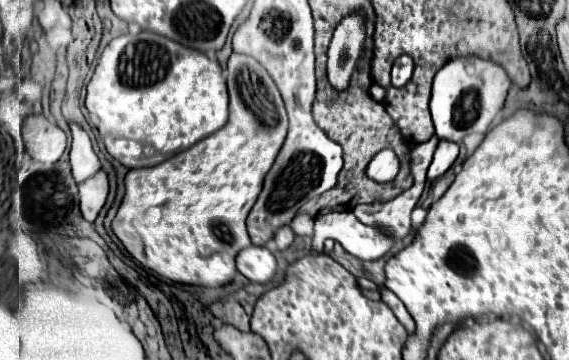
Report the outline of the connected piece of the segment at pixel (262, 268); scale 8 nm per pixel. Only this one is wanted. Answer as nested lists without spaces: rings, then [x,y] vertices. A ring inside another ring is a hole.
[[[248,246],[238,252],[236,268],[250,282],[268,282],[276,272],[276,258],[264,246]]]

